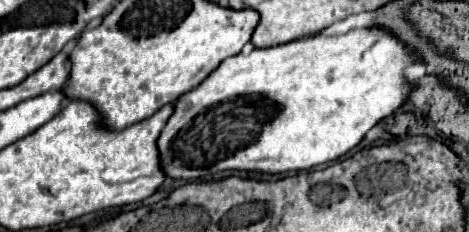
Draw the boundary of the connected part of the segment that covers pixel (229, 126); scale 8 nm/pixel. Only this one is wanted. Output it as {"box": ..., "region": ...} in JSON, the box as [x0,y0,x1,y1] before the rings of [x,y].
{"box":[158,28,414,180],"region":[[[354,28],[346,34],[340,36],[308,36],[300,38],[288,44],[272,46],[272,48],[254,48],[248,56],[236,54],[232,58],[226,58],[210,76],[206,76],[196,88],[186,92],[174,102],[174,112],[170,120],[164,124],[160,136],[158,136],[158,150],[160,150],[160,160],[162,160],[162,172],[166,172],[166,178],[170,180],[202,180],[202,178],[212,178],[220,172],[226,170],[240,170],[240,172],[262,172],[262,174],[284,174],[284,172],[298,172],[298,170],[310,170],[314,166],[338,160],[344,156],[350,148],[358,146],[364,134],[382,118],[392,116],[398,106],[406,102],[406,96],[410,94],[410,84],[404,80],[404,68],[414,64],[414,56],[410,50],[394,36],[380,28]]]}

